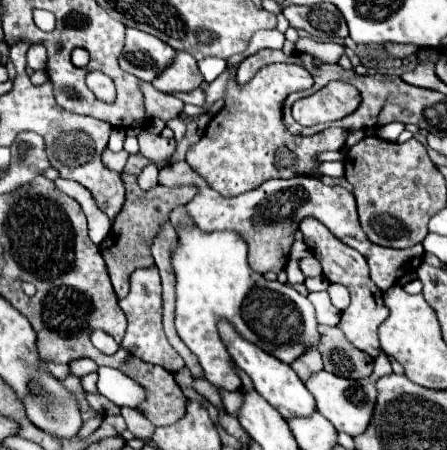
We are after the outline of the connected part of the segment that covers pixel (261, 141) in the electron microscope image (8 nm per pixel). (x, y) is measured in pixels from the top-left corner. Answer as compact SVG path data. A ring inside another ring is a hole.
M296 64L264 66L244 86L238 86L236 80L230 80L224 96L224 108L212 116L200 142L188 150L186 162L210 184L212 190L224 196L244 194L270 178L320 178L322 174L318 172L318 154L328 150L342 150L346 146L348 132L344 128L326 128L314 136L292 136L284 128L282 120L282 106L286 96L308 90L312 84L314 82L310 72Z

